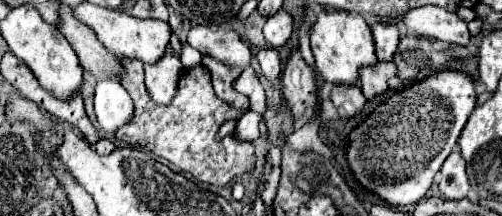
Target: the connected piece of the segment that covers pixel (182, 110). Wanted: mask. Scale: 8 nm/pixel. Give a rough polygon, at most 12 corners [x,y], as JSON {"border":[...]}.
{"border":[[122,59],[134,115],[116,139],[224,186],[256,165],[226,121],[210,71],[184,69],[168,105],[150,99],[138,59]]}

